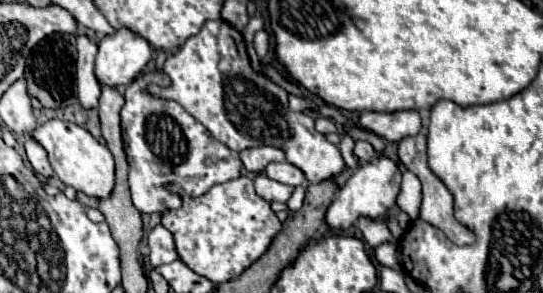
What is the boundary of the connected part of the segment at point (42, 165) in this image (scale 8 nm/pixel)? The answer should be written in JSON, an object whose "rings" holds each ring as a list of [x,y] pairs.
{"rings":[[[30,135],[24,139],[24,147],[26,147],[26,155],[28,155],[28,161],[34,167],[34,171],[42,177],[52,177],[54,171],[50,167],[50,161],[48,161],[44,147],[38,141],[34,141]]]}

